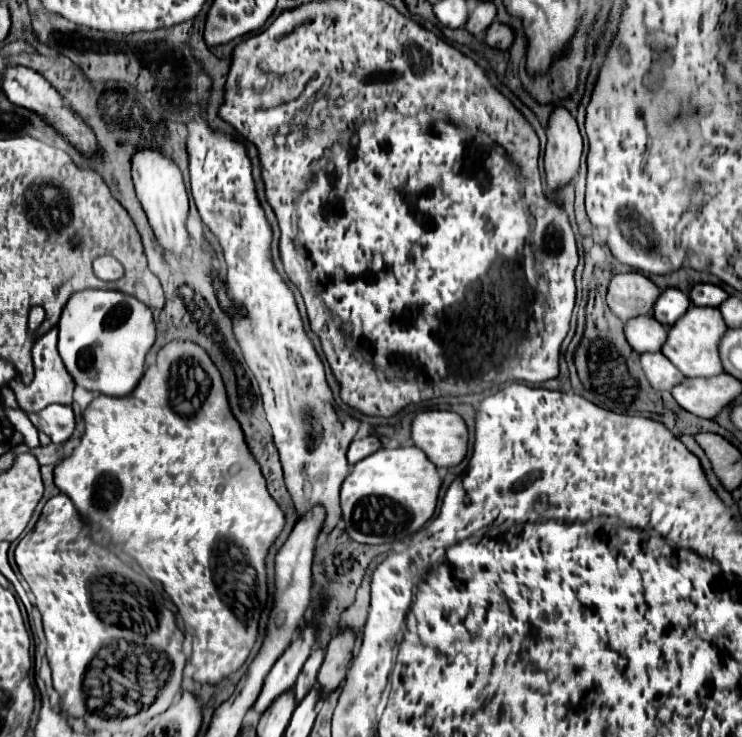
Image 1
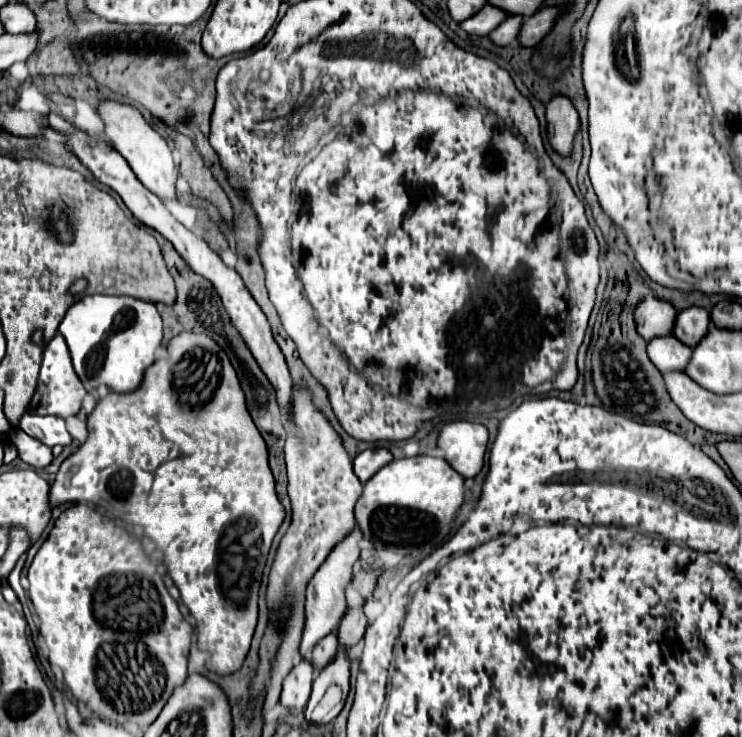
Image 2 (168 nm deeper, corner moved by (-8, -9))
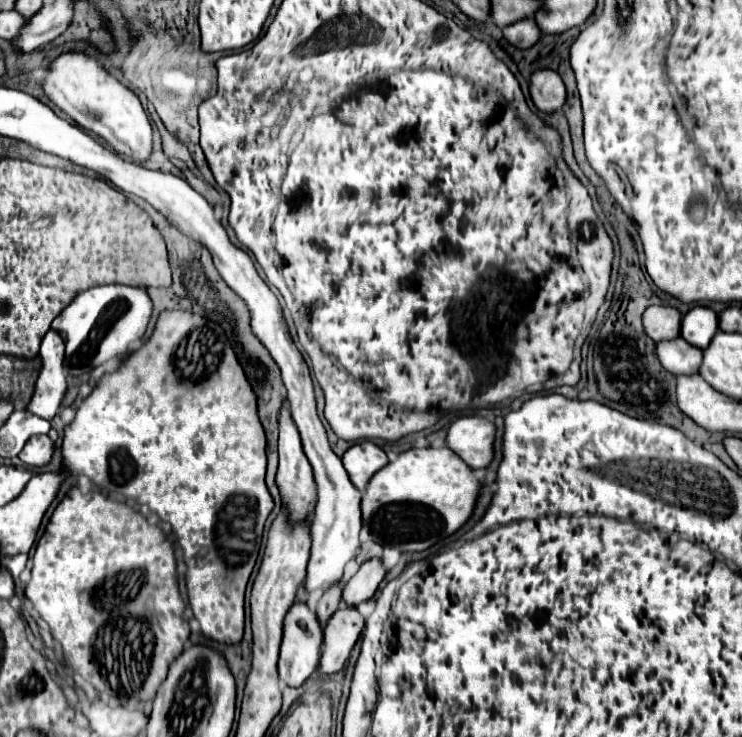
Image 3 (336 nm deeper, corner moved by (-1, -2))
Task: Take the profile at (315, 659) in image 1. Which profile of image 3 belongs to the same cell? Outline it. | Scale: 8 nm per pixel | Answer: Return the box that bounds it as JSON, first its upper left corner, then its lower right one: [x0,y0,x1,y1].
[317,584,341,624]

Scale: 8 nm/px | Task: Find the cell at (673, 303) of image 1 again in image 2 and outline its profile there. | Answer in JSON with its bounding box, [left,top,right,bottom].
[674,307,710,347]

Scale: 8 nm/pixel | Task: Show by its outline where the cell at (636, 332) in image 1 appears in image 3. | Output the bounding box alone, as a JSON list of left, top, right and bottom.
[657,338,701,376]

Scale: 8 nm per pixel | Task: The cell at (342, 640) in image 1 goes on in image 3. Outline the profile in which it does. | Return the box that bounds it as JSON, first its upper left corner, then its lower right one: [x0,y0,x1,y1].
[343,560,385,606]

